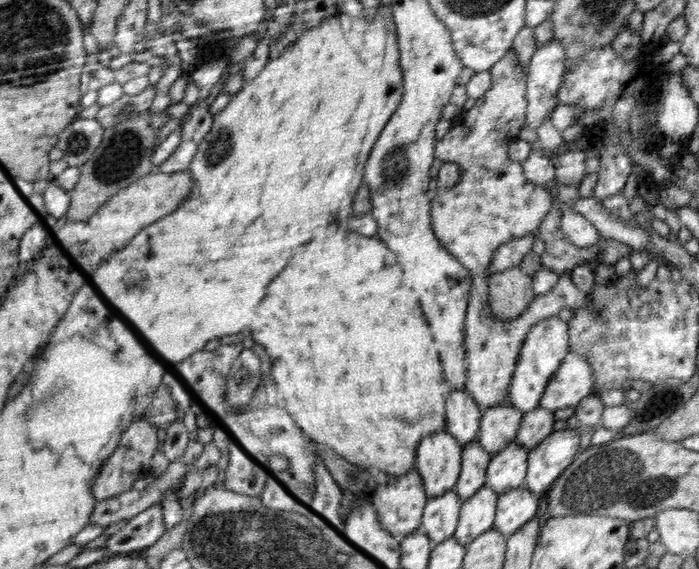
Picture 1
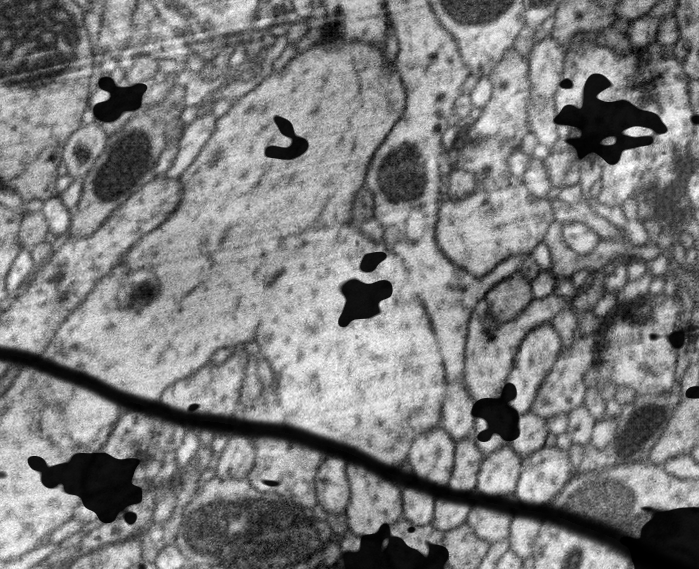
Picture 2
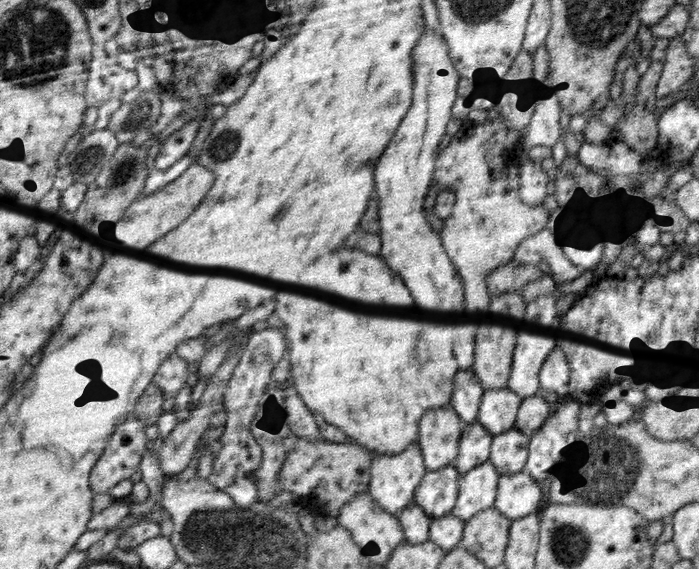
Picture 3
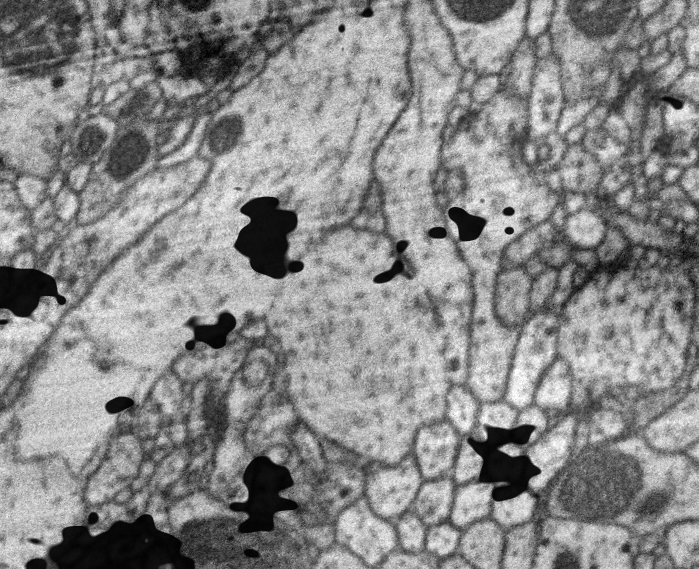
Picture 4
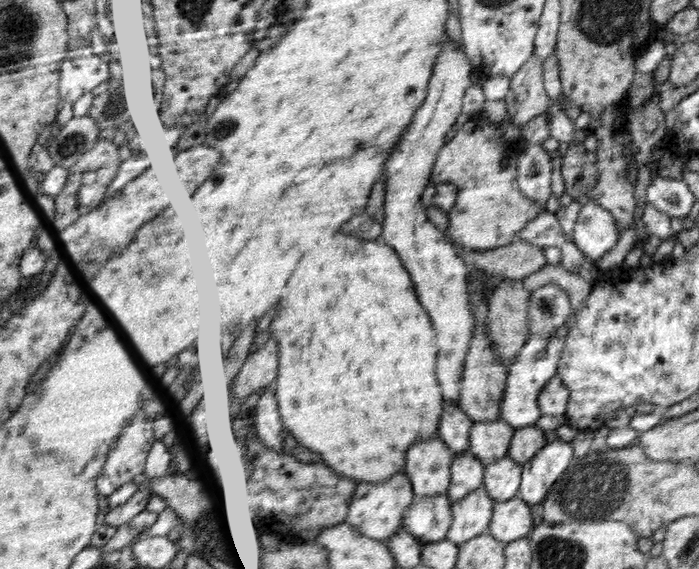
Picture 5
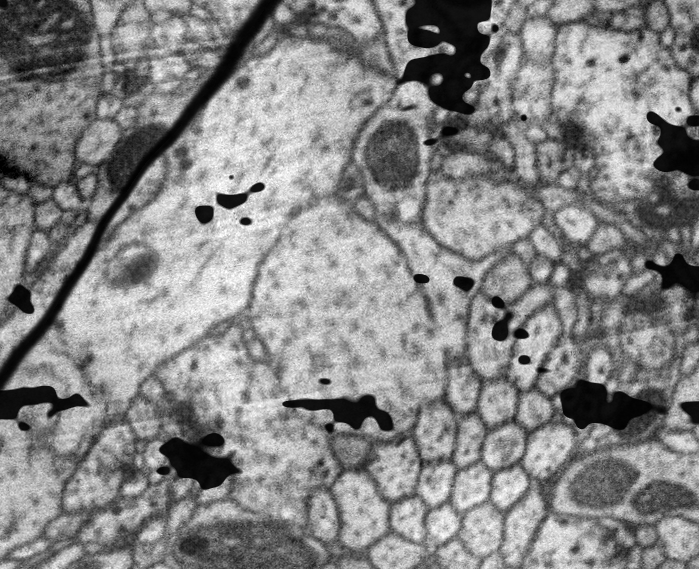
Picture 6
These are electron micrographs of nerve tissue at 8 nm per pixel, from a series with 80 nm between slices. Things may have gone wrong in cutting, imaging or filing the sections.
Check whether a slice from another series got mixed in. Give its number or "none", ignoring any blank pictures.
none

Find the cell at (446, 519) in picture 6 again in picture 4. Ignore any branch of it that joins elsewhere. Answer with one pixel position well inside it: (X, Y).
(443, 540)

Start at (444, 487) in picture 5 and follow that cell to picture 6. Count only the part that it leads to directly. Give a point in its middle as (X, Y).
(435, 436)

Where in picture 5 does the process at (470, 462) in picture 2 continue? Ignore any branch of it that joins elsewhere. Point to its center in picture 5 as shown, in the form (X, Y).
(467, 474)

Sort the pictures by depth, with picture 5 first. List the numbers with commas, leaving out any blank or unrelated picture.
5, 3, 4, 1, 2, 6

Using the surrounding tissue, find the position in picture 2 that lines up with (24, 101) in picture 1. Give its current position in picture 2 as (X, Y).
(32, 105)

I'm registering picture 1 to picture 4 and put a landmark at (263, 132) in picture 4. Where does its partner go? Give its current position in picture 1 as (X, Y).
(260, 142)

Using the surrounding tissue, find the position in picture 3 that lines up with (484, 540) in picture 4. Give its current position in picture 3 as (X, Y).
(487, 527)

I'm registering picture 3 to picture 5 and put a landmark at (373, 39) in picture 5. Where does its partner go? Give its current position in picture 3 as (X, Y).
(363, 48)

